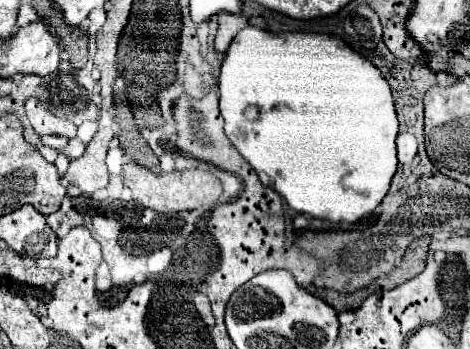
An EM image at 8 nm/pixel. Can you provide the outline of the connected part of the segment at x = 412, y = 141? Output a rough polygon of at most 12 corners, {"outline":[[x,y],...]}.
{"outline":[[398,135],[396,149],[400,163],[416,157],[416,137]]}

